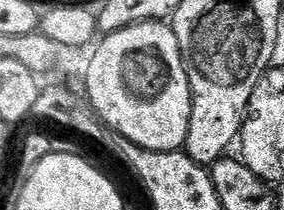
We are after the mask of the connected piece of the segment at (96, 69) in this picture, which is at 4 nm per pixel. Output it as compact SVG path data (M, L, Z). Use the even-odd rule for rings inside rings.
M142 21L116 33L108 33L102 40L95 45L93 63L89 63L89 75L85 79L85 97L91 108L98 113L108 130L141 147L162 153L182 150L189 135L191 92L174 28L162 21Z

